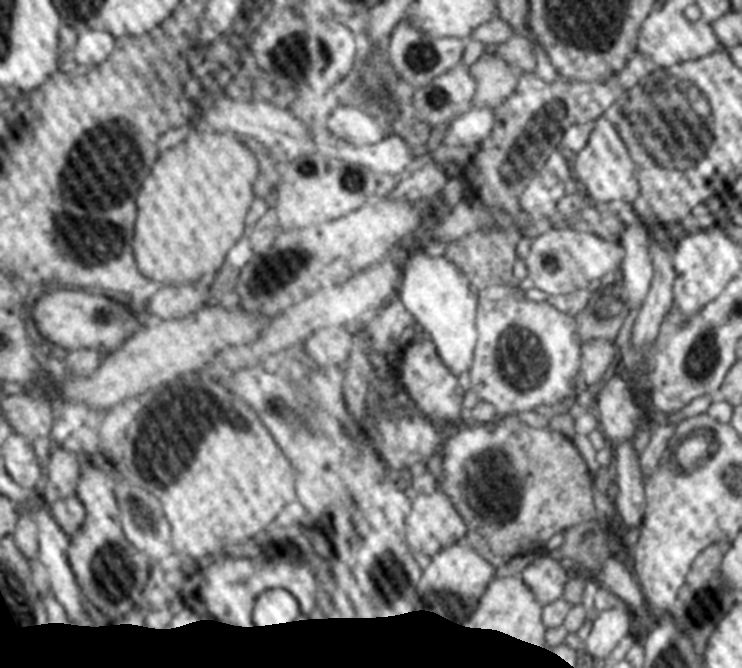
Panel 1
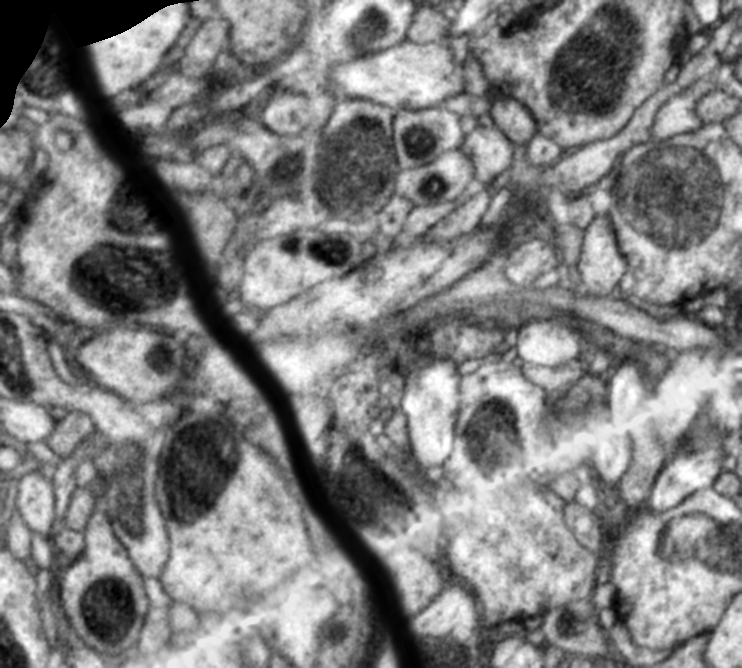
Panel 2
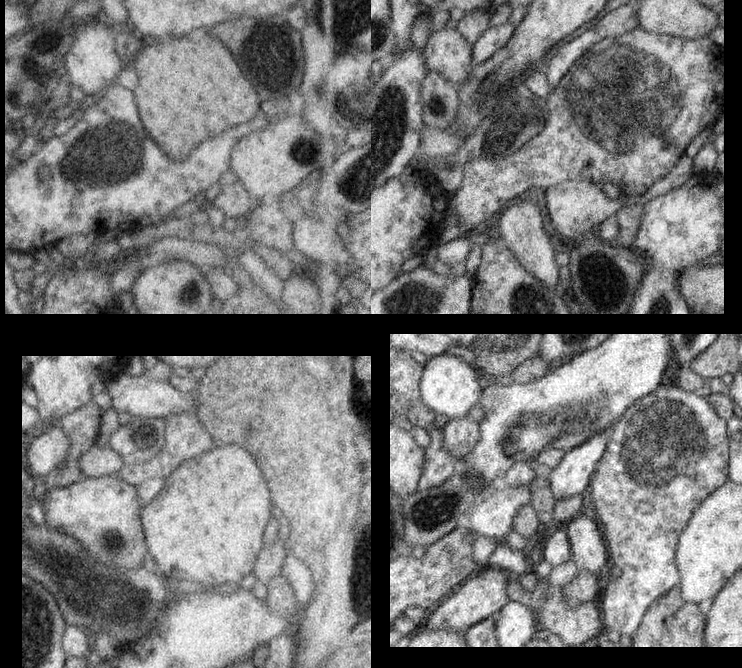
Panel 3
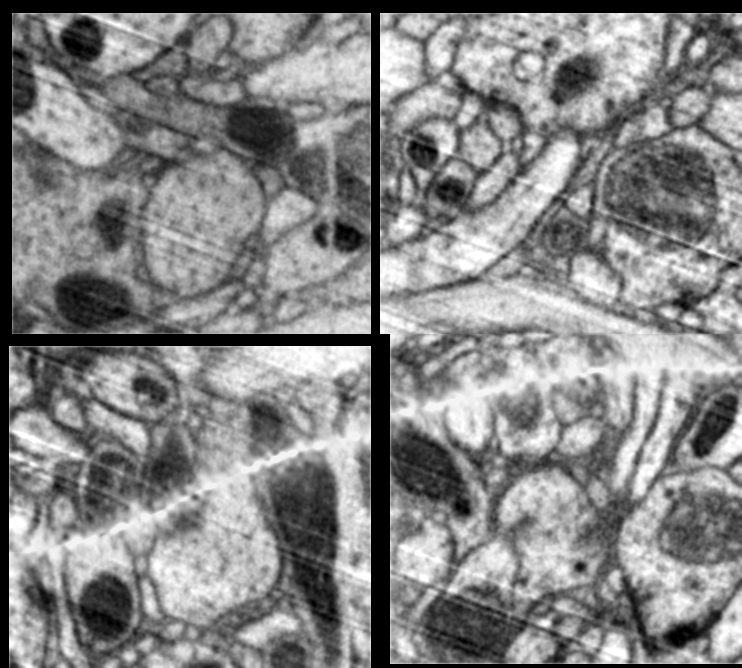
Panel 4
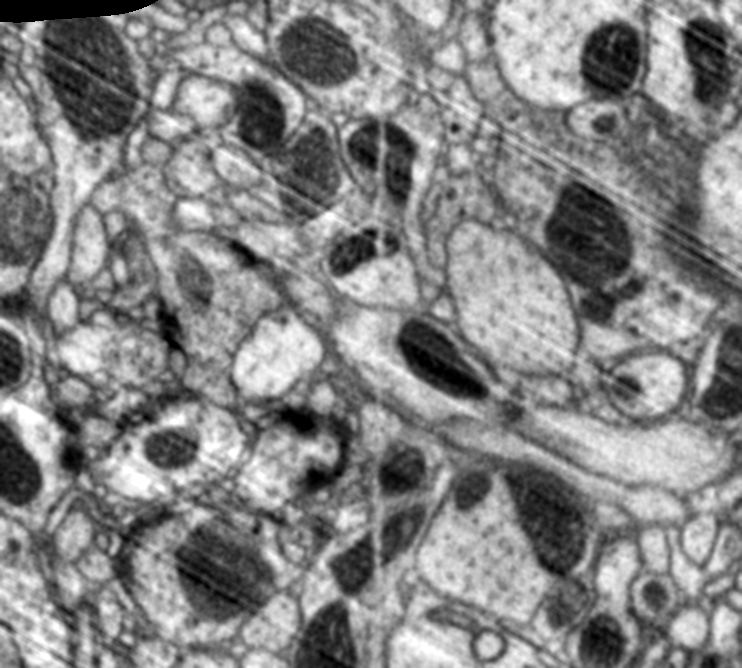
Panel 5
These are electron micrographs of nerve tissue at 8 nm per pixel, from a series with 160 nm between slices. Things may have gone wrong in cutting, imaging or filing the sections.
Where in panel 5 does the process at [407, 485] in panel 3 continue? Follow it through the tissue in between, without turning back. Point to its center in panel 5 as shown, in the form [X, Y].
[272, 626]

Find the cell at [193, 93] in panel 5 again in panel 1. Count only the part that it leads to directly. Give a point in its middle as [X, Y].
[452, 7]

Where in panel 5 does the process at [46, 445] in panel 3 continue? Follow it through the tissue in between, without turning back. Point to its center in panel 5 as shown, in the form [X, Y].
[698, 535]

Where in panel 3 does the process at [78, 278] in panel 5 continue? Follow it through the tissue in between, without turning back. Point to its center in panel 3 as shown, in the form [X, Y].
[575, 207]

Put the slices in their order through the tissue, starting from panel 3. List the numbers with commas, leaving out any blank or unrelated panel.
3, 4, 2, 1, 5

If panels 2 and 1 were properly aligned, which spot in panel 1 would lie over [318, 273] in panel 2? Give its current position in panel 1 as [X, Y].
[335, 199]

